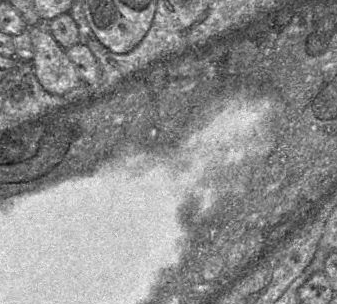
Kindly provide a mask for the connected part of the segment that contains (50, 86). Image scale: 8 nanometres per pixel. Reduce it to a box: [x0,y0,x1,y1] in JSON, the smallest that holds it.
[27,25,82,96]

